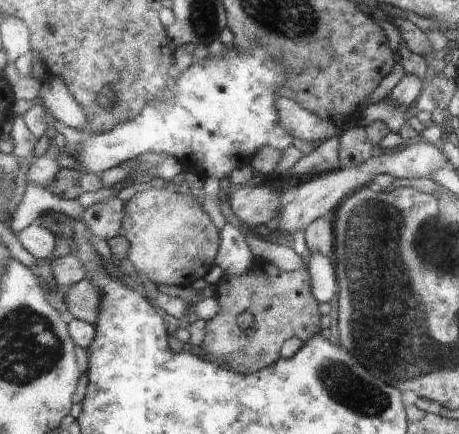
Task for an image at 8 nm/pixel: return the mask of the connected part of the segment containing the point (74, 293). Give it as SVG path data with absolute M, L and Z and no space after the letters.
M84 278L73 286L61 290L64 293L66 314L70 318L87 321L96 327L101 311L102 292L100 287L94 281Z

